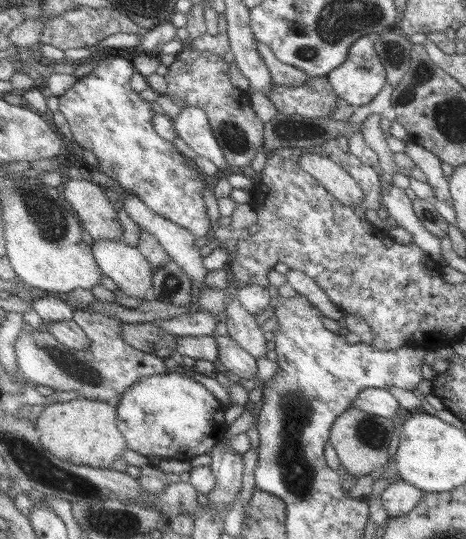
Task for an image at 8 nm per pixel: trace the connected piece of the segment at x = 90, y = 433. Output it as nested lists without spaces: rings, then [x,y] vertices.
[[[78,397],[47,407],[38,420],[38,428],[44,448],[57,459],[71,465],[113,469],[113,464],[130,449],[117,418],[117,406]]]

